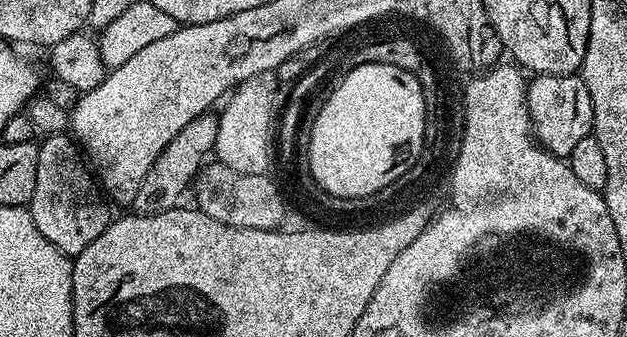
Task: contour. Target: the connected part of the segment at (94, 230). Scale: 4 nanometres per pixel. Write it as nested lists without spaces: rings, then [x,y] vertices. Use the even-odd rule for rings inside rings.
[[[66,133],[45,136],[41,142],[36,161],[36,189],[28,210],[38,232],[56,245],[56,249],[73,257],[88,249],[88,245],[104,233],[112,214],[106,208],[107,200],[96,186],[95,176],[79,144]]]

